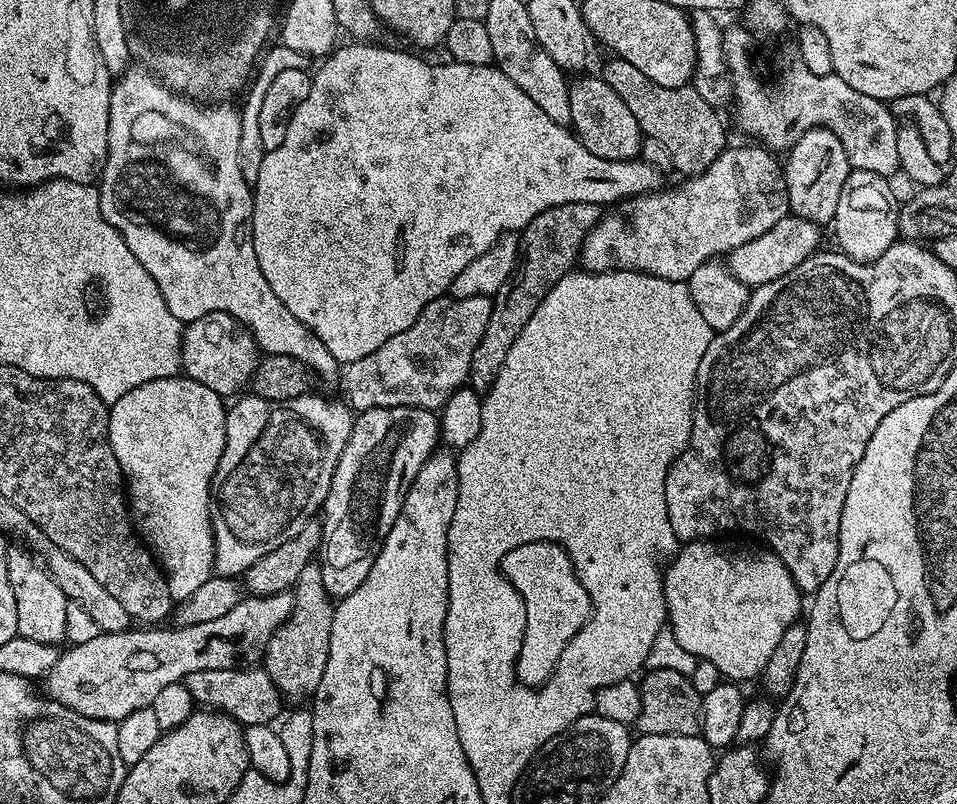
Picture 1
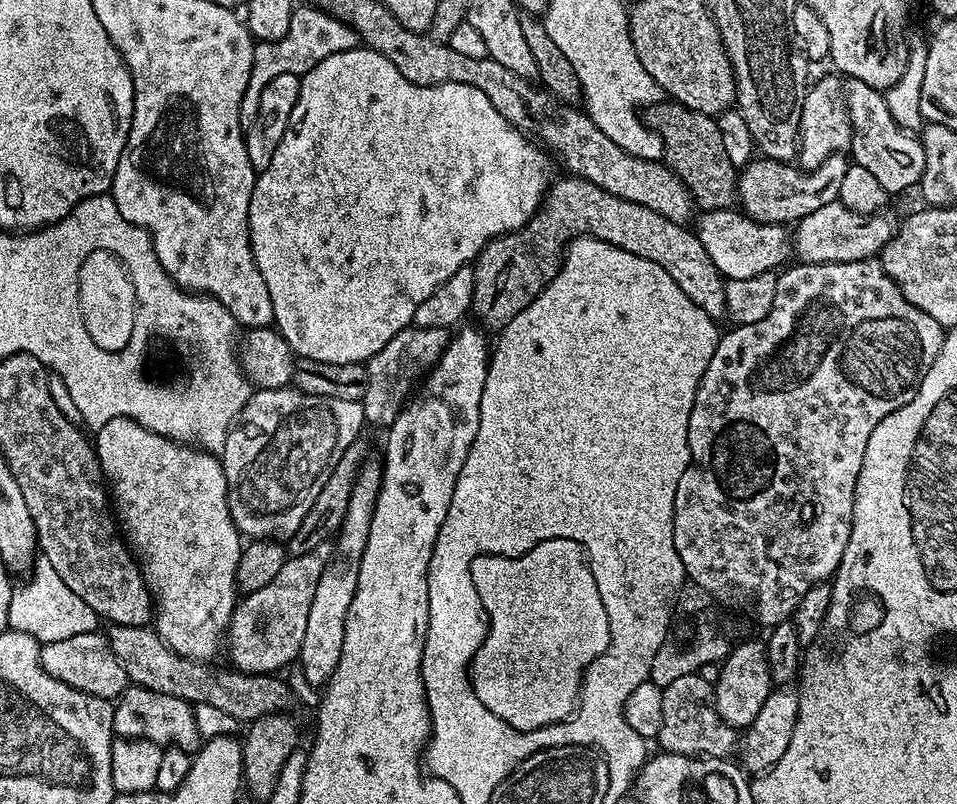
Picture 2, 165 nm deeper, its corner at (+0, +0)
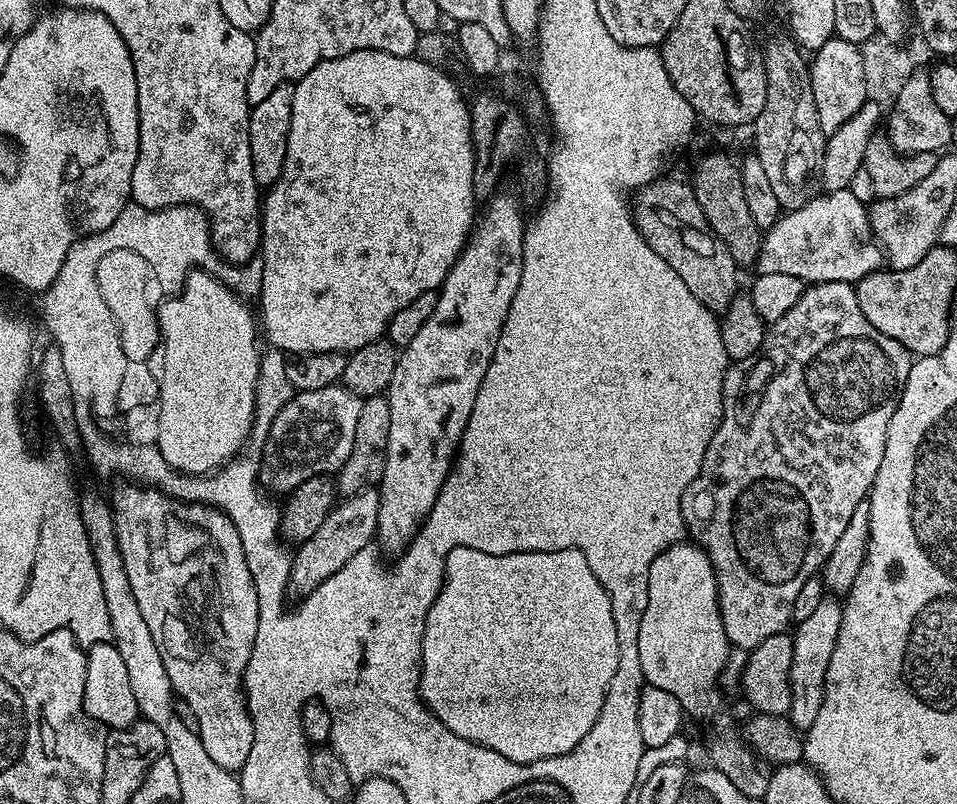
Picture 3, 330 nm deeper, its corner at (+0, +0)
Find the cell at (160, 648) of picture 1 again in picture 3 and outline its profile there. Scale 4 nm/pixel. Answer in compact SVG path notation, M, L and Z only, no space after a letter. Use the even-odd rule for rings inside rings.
M367 488L354 496L345 497L337 503L331 514L318 526L315 534L310 534L306 542L295 549L292 569L288 579L288 588L297 592L297 597L310 595L326 578L338 574L358 550L369 547L373 543L378 526L378 506L380 494L376 488Z

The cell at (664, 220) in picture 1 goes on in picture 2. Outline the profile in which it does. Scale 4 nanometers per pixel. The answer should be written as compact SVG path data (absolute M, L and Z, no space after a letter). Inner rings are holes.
M844 154L831 156L813 172L803 171L783 160L754 158L738 176L739 207L760 224L795 225L806 218L806 214L814 214L821 206L839 201L839 190L849 165L849 157Z

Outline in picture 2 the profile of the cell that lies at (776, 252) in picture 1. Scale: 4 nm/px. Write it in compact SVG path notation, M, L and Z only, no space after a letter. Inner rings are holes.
M839 202L821 206L795 225L792 236L795 259L806 264L837 264L879 257L885 246L896 237L898 229L898 216L896 218L888 211L860 213Z

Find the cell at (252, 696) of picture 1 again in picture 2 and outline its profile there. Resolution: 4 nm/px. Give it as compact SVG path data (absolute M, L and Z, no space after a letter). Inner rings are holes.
M129 686L115 701L112 710L114 714L112 730L117 737L126 740L149 740L161 746L175 745L175 747L183 748L185 752L192 754L202 744L202 737L196 729L192 709L193 705L180 697Z

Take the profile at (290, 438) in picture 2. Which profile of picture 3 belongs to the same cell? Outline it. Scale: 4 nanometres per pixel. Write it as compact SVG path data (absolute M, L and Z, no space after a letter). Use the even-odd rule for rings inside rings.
M343 386L296 392L292 400L286 402L282 410L278 410L278 416L274 418L274 422L267 425L268 441L265 439L262 444L262 467L258 472L263 487L269 493L290 494L298 486L302 486L306 478L332 476L339 472L346 458L350 458L350 450L354 446L354 430L358 427L358 410L361 403L361 397L355 396L349 388Z

